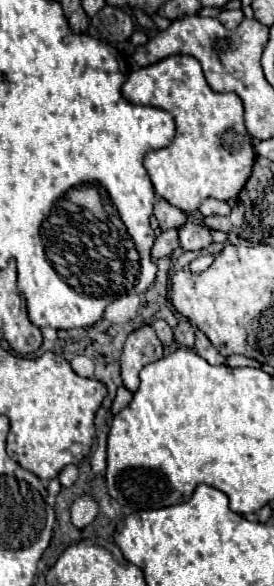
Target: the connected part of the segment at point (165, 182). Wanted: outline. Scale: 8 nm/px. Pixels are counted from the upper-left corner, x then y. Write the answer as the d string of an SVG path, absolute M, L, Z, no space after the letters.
M167 56L151 66L139 68L129 74L127 82L123 84L123 96L133 104L155 106L173 114L177 132L173 142L167 148L147 152L145 156L145 170L151 176L155 192L165 198L169 204L181 208L183 212L193 212L199 208L201 200L217 198L217 200L231 200L237 198L243 190L255 160L251 134L243 122L243 102L235 92L213 92L203 76L201 64L193 56Z

